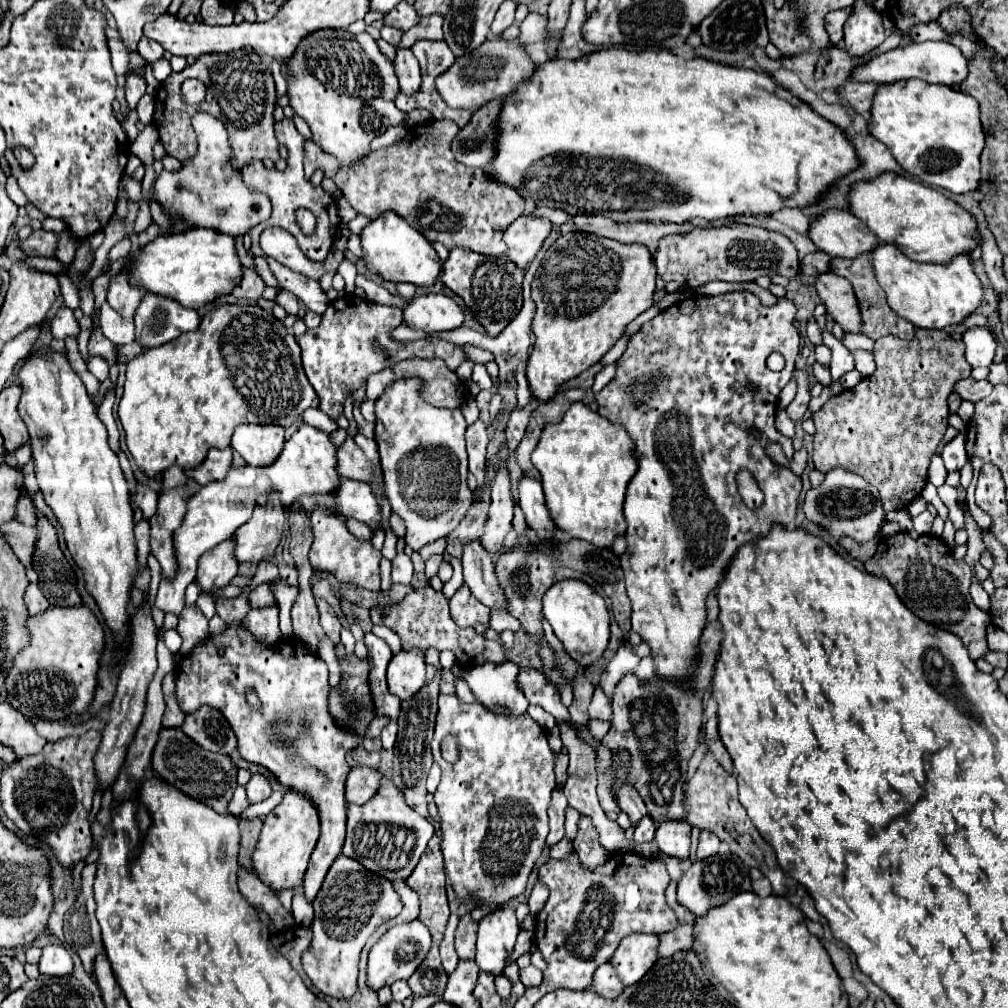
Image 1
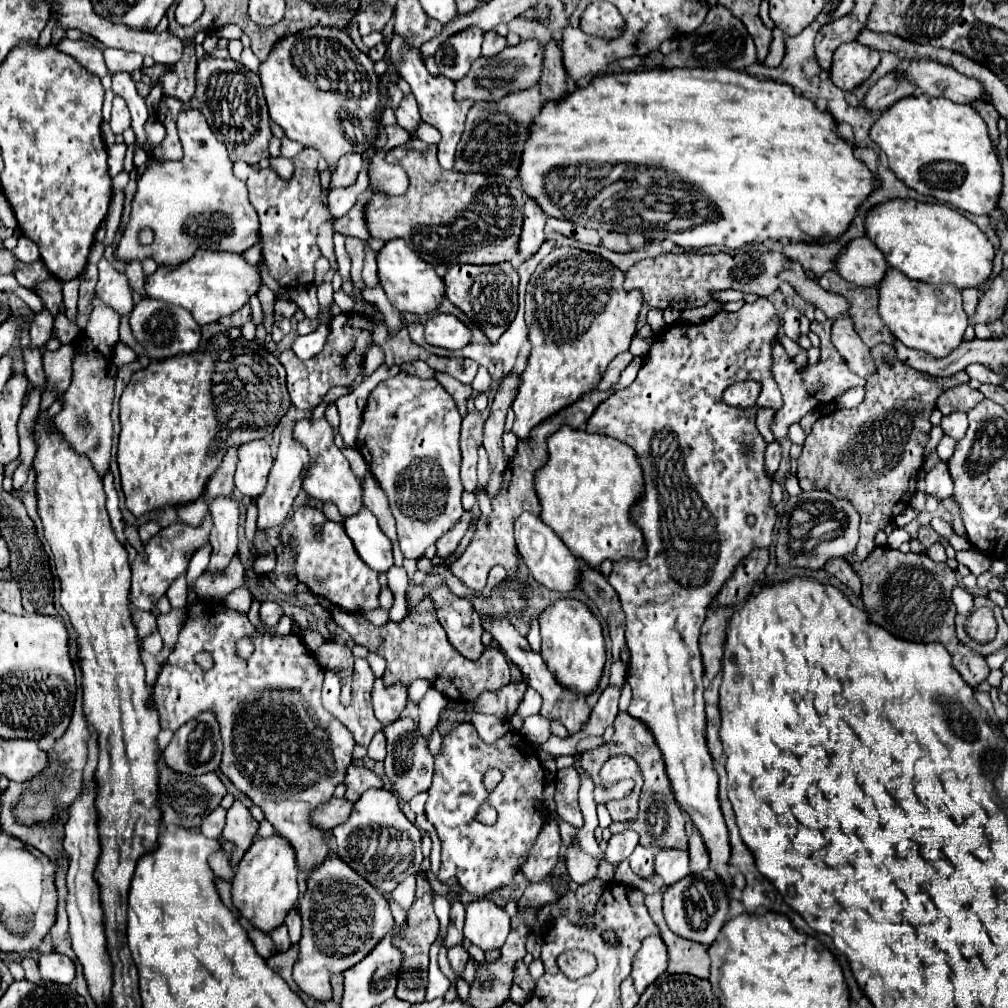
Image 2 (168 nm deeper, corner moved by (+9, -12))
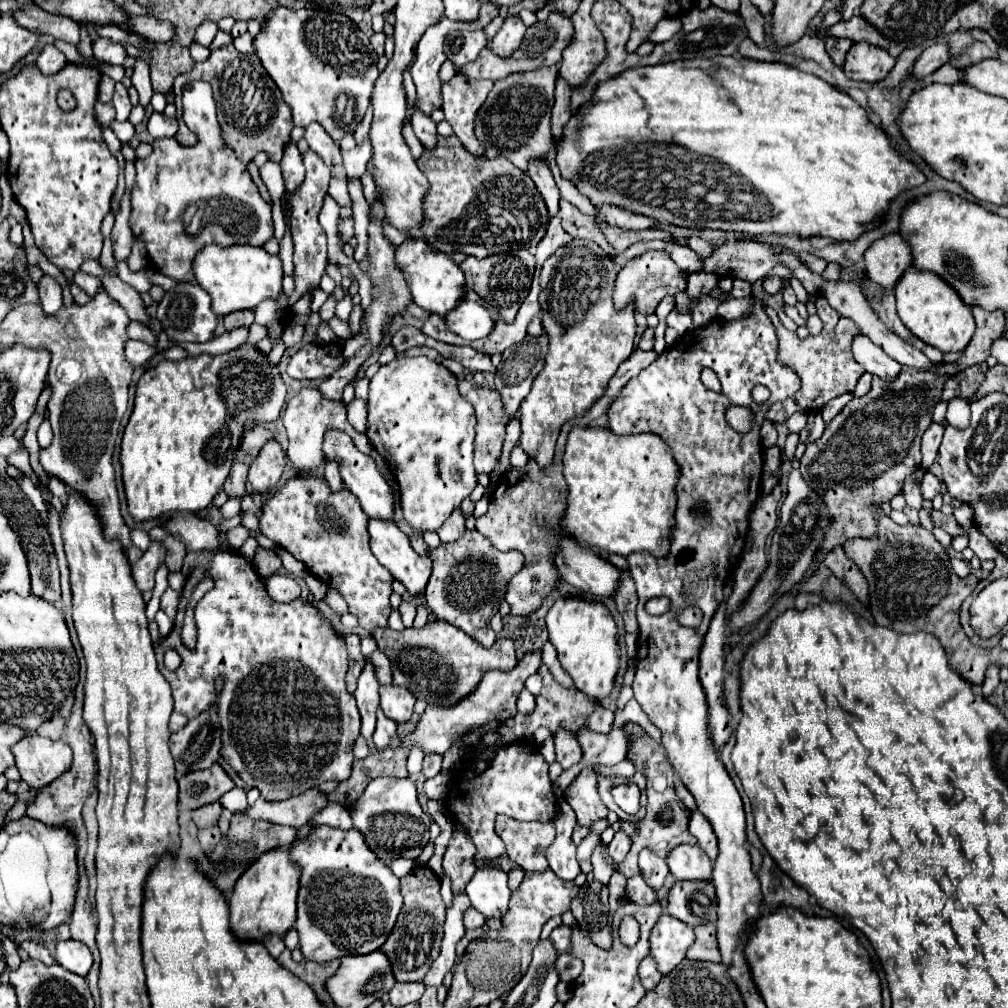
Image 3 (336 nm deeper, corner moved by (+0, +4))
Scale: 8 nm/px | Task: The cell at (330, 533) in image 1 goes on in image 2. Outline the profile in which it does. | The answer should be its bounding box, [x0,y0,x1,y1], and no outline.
[281,506,381,612]

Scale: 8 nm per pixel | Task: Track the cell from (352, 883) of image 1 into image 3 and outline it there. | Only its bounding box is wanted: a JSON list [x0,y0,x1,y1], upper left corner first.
[290,826,402,964]

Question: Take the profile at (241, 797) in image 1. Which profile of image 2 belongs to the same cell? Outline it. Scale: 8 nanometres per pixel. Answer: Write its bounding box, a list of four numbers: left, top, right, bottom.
[201,808,227,838]

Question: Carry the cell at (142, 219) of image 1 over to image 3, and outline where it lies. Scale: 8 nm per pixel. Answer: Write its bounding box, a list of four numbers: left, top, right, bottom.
[130,80,274,282]

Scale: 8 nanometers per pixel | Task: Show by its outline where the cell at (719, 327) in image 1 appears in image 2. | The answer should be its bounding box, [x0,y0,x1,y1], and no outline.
[585,298,781,890]

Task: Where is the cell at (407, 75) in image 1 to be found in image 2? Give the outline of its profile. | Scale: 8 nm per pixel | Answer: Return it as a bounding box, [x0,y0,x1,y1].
[395,94,421,132]

